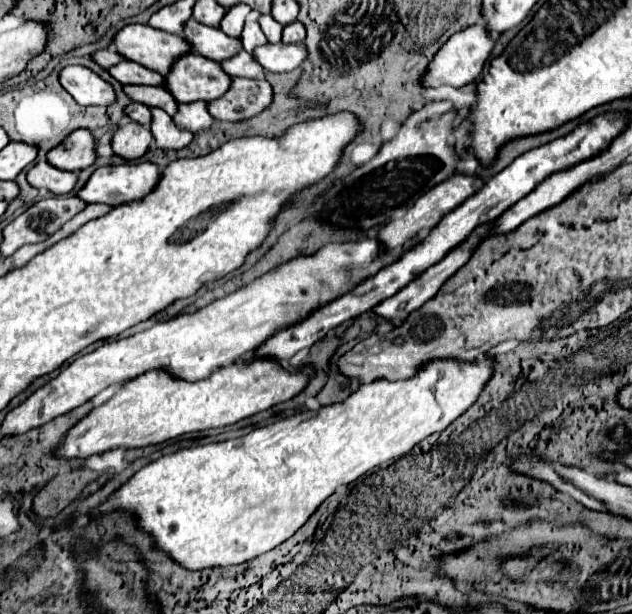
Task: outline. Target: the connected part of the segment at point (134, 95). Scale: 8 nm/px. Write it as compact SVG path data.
M127 85L123 87L127 97L135 103L143 103L147 107L159 107L167 111L169 115L175 115L177 111L177 101L171 97L169 91L163 87L149 87L149 85Z

